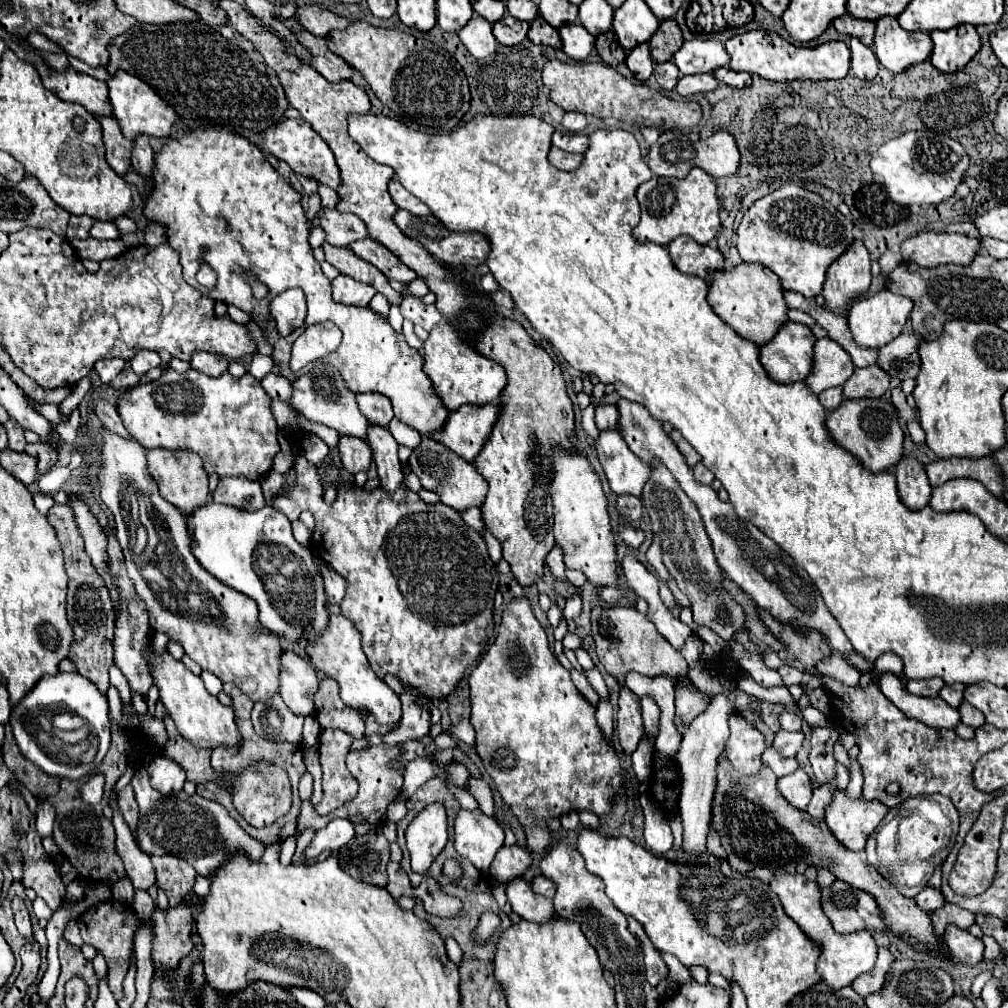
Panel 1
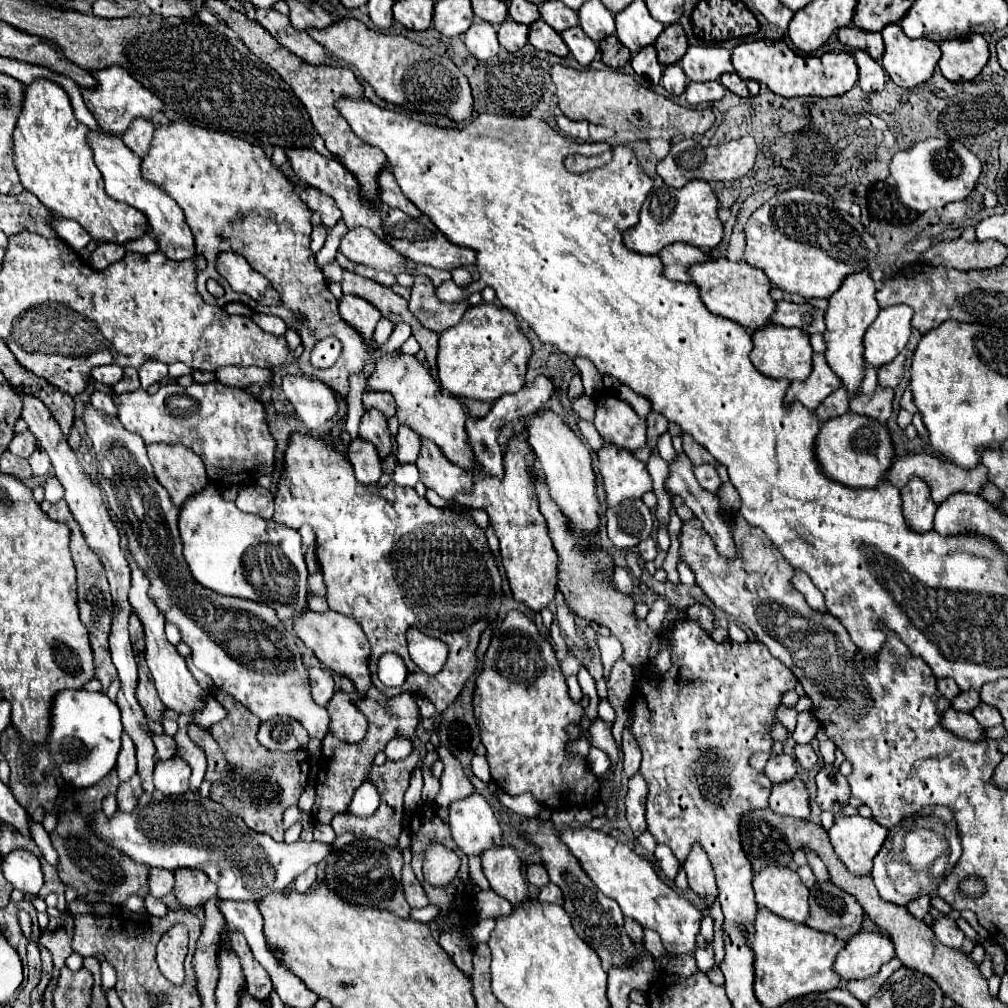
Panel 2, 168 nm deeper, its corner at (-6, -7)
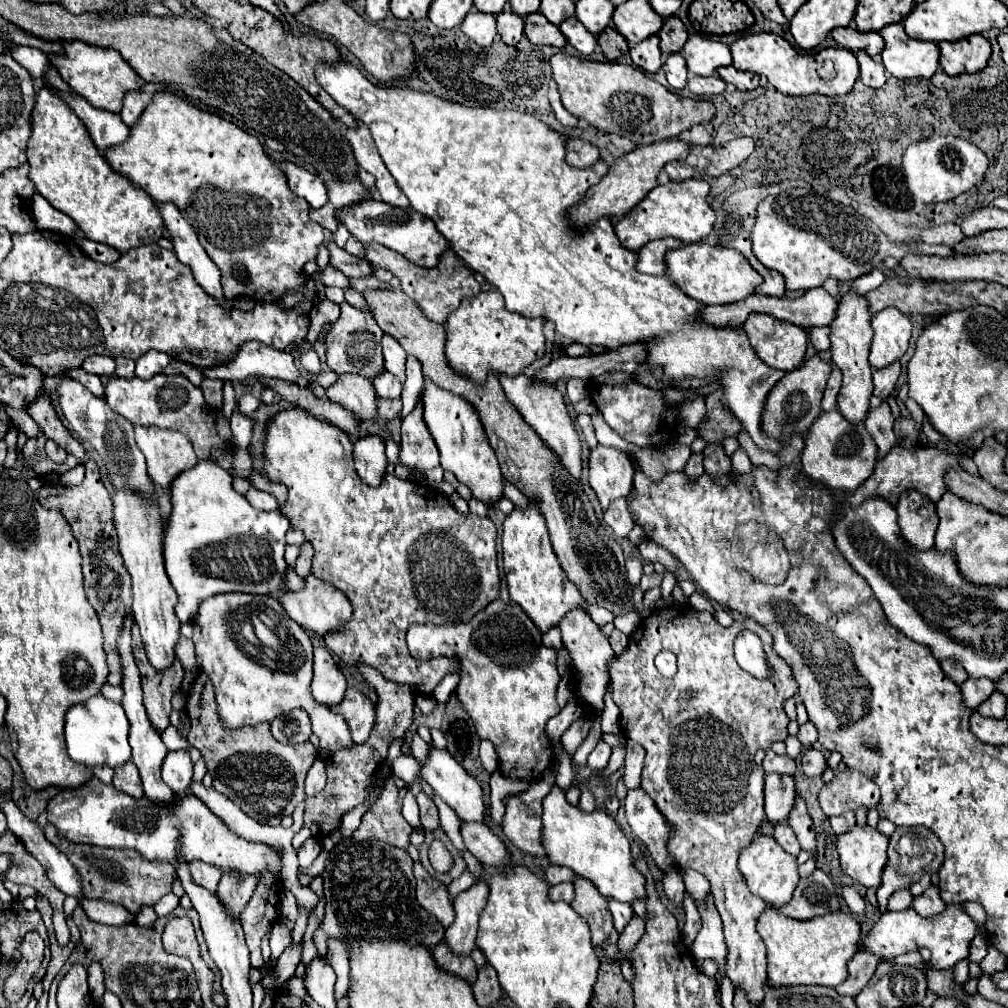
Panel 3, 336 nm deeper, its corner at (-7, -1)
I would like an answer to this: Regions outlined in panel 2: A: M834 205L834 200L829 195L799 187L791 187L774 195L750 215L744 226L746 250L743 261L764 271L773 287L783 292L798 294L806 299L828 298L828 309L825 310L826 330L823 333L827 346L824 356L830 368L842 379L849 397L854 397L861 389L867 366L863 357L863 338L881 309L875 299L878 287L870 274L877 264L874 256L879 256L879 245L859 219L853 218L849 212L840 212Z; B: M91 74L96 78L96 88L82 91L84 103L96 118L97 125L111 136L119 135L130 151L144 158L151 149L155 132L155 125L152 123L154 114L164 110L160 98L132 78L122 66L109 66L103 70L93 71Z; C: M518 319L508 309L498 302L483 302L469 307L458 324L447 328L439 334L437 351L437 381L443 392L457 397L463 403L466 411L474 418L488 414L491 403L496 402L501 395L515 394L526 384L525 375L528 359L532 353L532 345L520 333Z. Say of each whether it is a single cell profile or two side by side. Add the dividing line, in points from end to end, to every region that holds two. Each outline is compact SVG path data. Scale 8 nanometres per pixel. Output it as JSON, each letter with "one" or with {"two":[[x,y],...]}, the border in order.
{"A":{"two":[[869,271],[860,270],[850,273],[828,298]]},"B":{"two":[[151,122],[146,118],[138,117],[120,136]]},"C":{"two":[[457,397],[474,400],[490,403]]}}

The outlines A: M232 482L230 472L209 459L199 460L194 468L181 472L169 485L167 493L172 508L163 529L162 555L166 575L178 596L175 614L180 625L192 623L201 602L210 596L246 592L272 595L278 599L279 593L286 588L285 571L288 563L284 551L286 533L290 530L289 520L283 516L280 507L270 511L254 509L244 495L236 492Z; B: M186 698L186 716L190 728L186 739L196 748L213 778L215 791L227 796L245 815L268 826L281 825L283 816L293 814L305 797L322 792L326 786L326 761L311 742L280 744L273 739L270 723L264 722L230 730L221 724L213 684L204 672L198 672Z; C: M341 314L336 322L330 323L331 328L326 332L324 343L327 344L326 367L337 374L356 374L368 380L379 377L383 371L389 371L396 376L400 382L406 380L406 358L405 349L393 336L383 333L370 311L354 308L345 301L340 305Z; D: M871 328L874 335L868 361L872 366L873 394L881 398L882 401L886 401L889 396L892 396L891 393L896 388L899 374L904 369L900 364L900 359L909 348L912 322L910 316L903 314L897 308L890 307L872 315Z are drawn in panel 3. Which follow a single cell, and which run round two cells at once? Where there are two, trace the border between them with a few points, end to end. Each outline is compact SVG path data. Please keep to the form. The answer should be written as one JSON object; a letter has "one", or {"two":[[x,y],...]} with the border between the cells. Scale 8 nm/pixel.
{"A":"one","B":{"two":[[319,756],[310,765],[304,777],[303,788],[306,796]]},"C":{"two":[[384,334],[380,339],[384,370]]},"D":{"two":[[899,361],[895,360],[884,367],[872,369]]}}

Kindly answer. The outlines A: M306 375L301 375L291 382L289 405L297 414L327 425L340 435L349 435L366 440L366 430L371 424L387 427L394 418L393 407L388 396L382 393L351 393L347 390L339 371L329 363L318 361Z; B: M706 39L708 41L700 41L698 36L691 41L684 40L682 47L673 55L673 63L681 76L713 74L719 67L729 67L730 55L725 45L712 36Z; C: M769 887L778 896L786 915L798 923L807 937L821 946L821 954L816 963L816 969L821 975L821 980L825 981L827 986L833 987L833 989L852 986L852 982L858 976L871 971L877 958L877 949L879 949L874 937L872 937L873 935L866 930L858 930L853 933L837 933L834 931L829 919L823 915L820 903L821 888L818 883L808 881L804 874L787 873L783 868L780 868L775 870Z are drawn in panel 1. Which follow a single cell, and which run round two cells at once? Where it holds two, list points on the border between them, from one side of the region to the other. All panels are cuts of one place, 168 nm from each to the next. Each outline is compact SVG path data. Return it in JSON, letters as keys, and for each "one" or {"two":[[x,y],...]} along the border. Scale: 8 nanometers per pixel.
{"A":{"two":[[355,394],[354,398],[357,408],[371,423]]},"B":"one","C":"one"}

